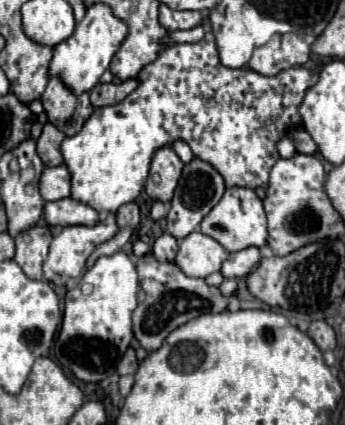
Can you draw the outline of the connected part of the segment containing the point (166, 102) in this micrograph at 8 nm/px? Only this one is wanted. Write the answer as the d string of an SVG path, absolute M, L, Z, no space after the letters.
M207 32L203 40L195 44L173 44L165 48L153 64L143 68L143 72L139 74L139 88L135 88L135 92L131 92L119 104L95 108L81 132L63 140L61 154L65 158L67 170L71 172L71 198L91 206L101 216L137 200L149 174L153 152L157 148L173 144L173 140L177 138L185 140L197 158L207 160L225 178L227 188L267 188L269 172L279 158L275 144L291 128L303 126L299 104L303 100L303 92L311 84L315 84L315 80L317 74L313 74L305 66L281 70L277 76L263 76L255 70L241 72L225 68L219 62L215 38L211 32Z

